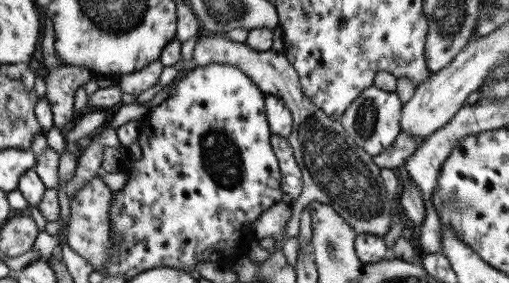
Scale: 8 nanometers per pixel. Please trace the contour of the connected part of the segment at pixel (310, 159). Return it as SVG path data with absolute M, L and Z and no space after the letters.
M202 36L192 52L192 60L198 67L212 63L236 67L243 71L265 95L279 97L289 109L291 132L285 137L291 147L296 165L301 173L302 189L290 204L292 213L310 203L322 203L331 207L357 234L370 234L382 238L391 226L391 203L387 189L379 174L379 167L361 147L358 147L344 131L339 120L329 118L304 94L297 73L281 52L250 49L244 42L232 42L228 37Z

